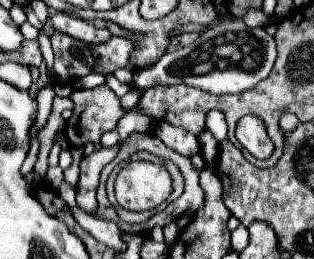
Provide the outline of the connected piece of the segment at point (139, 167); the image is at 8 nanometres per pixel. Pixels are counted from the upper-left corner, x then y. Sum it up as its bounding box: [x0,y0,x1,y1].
[116,161,172,210]

